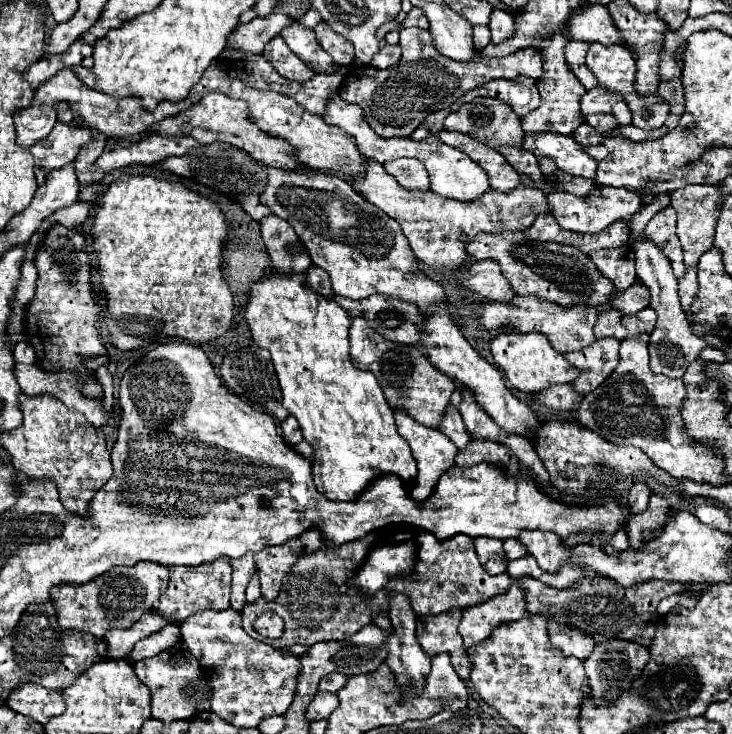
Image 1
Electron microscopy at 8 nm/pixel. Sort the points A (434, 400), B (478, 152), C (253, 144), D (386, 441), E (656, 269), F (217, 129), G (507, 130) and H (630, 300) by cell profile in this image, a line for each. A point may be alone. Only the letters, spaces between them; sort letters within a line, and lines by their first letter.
A
B
C F
D
E
G
H

